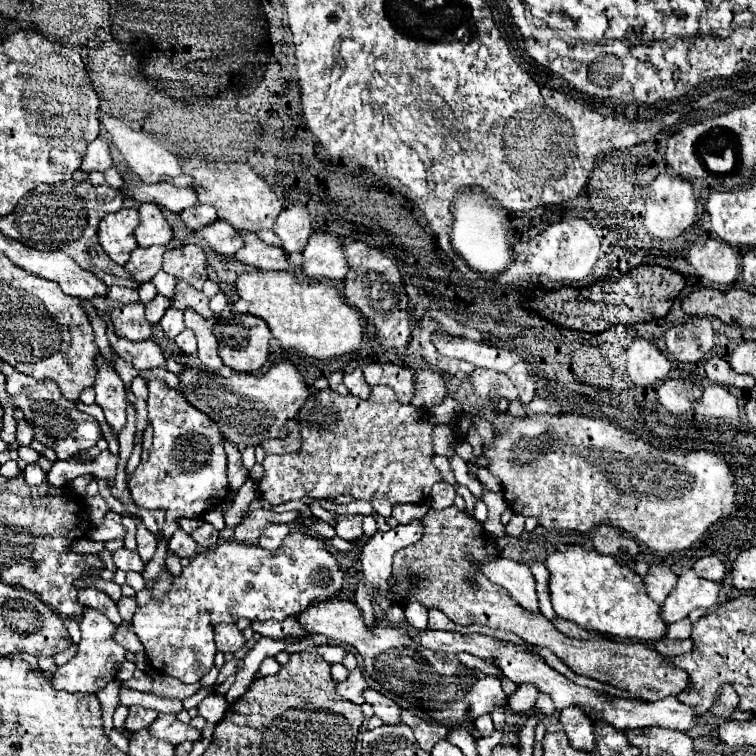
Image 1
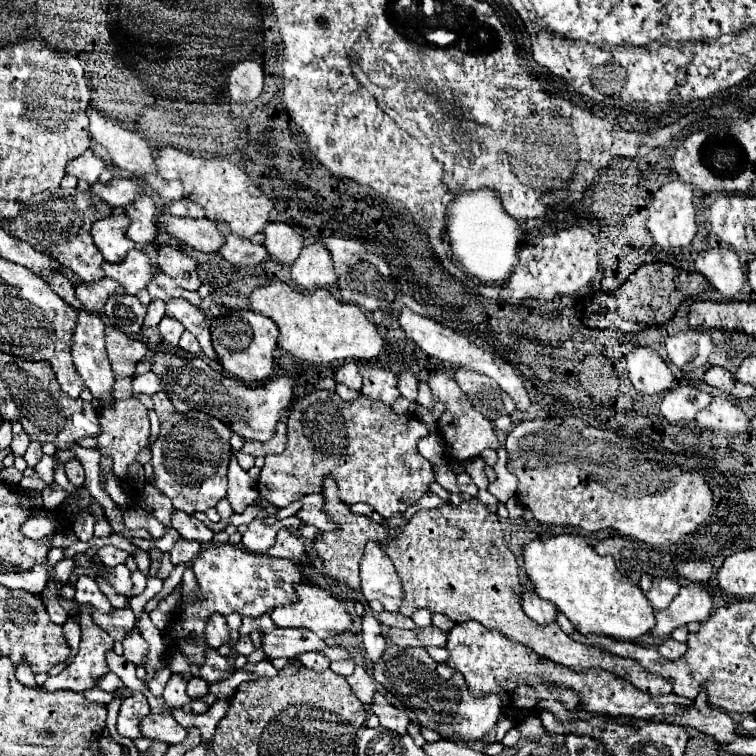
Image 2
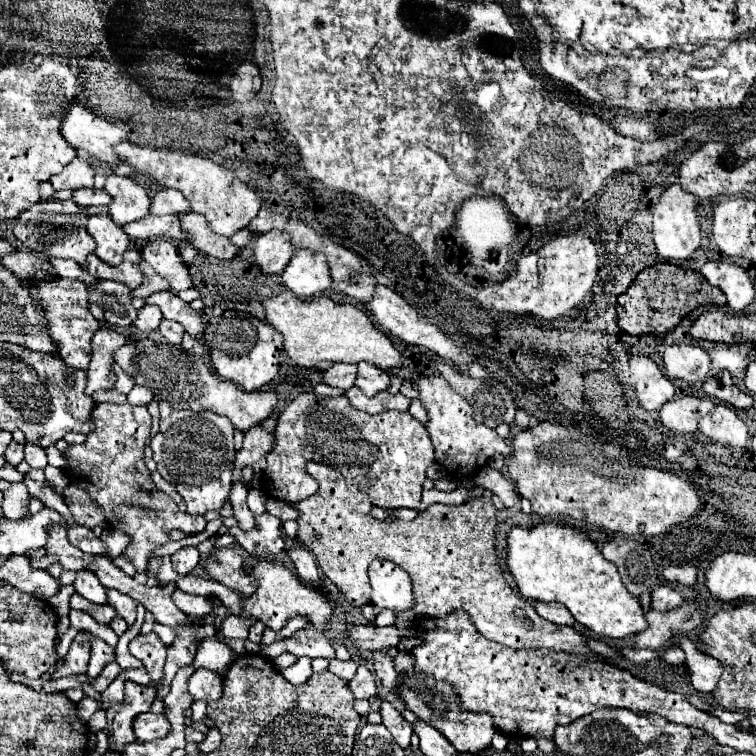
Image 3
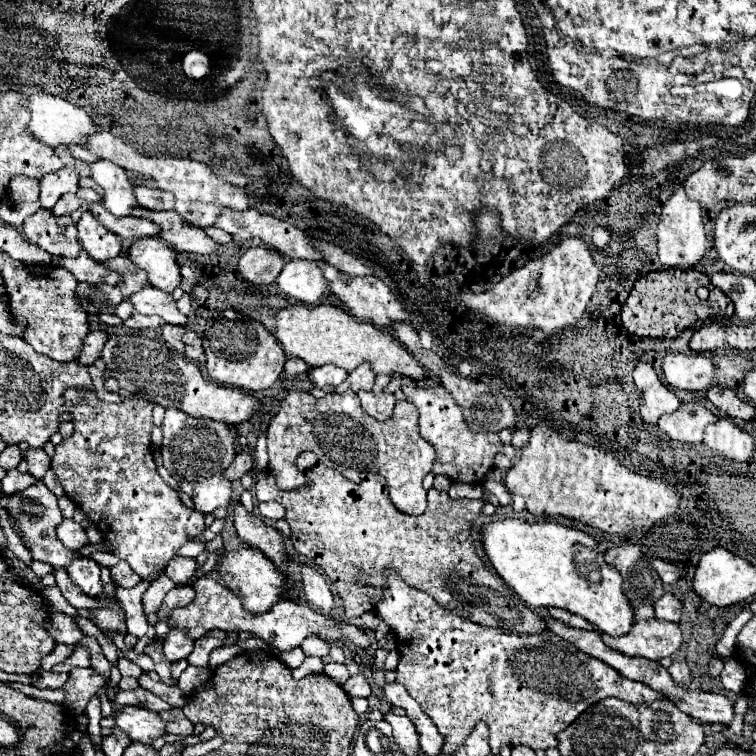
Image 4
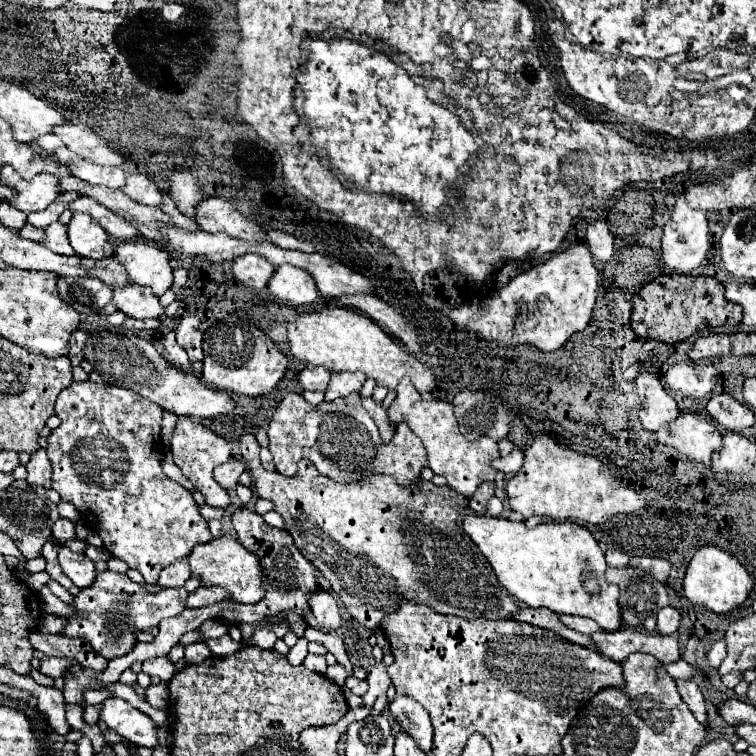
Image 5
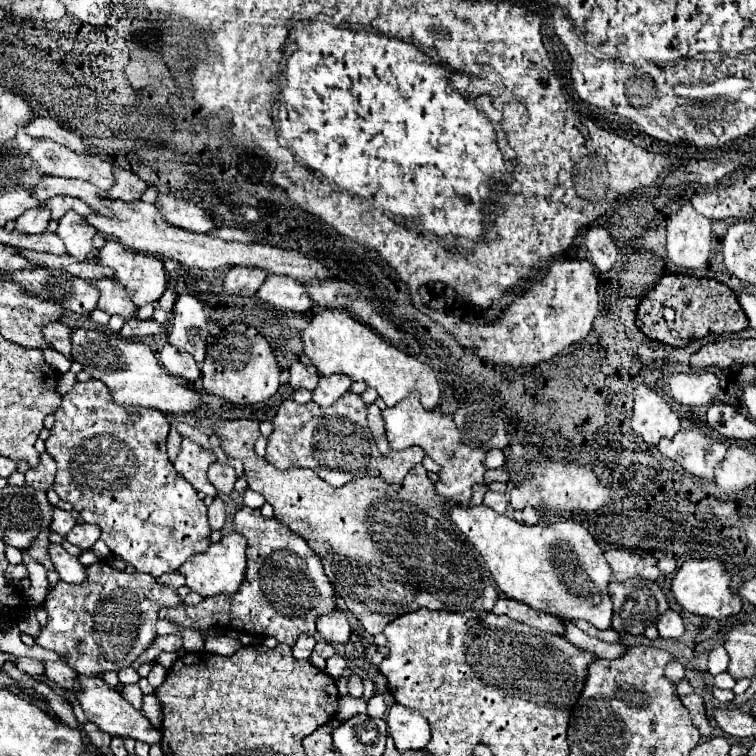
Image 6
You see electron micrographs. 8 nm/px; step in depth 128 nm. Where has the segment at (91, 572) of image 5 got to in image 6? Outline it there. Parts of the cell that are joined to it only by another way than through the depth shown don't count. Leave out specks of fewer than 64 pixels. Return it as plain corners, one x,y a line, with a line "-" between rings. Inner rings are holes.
50,544
50,558
60,574
60,580
70,584
82,584
86,580
84,564
76,556
68,554
60,544

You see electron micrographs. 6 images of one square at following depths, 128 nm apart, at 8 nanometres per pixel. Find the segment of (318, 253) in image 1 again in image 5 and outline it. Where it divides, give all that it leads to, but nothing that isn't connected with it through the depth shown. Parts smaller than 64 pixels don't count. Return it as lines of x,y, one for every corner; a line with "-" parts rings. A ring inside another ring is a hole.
290,264
278,266
278,270
268,282
268,288
276,298
288,300
290,304
296,304
296,306
312,304
320,296
312,274

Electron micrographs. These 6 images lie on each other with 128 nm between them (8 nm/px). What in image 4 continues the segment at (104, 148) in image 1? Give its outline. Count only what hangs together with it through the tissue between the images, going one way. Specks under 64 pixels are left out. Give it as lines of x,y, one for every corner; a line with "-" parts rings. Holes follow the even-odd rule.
62,168
58,172
52,172
42,178
42,190
40,190
40,202
42,208
54,208
58,198
66,192
78,192
78,180
80,174
74,168

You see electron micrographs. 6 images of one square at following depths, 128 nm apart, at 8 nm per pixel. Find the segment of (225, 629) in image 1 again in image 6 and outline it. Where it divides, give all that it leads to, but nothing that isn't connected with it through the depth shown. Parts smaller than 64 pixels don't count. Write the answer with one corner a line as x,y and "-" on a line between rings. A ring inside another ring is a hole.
106,562
92,564
86,570
86,582
58,582
48,594
44,602
48,624
42,628
36,644
58,652
76,672
100,676
106,670
118,672
130,666
154,642
158,612
162,608
174,608
182,600
176,590
160,586
150,574
118,572

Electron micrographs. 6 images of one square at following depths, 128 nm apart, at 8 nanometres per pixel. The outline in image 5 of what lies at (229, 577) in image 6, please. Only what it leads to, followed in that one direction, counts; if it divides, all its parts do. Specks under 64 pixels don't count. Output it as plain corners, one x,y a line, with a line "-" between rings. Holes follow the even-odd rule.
222,536
222,538
210,540
206,544
198,544
190,552
188,562
192,568
192,576
200,576
204,586
222,586
240,604
256,604
264,598
262,566
260,566
258,556
254,552
246,550
240,542
236,542
230,536

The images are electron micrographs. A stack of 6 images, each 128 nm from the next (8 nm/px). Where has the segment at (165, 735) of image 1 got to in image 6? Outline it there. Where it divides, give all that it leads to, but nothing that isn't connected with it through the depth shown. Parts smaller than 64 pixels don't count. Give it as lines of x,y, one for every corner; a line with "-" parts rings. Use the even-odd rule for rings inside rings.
80,676
78,682
80,682
82,690
76,692
76,696
82,704
82,710
84,710
86,718
92,724
96,724
100,730
108,732
110,736
130,736
130,738
146,742
150,746
160,742
160,730
154,728
140,710
136,710
130,702
126,702
122,698
122,694
118,694
114,688
110,688
102,678
98,678
98,676

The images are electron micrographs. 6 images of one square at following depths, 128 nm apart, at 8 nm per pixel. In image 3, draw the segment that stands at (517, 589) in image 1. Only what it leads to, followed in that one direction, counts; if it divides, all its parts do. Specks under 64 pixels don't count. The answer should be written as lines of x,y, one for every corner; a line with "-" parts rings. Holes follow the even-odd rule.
536,602
534,610
538,612
538,616
542,616
544,620
548,620
552,624
566,624
566,626
574,624
574,618
568,612
568,608
558,602

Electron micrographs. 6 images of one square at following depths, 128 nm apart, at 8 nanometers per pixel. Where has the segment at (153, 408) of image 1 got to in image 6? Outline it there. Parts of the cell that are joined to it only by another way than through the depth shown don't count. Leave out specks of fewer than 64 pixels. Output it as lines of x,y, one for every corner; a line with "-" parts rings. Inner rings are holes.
182,436
180,454
174,460
174,468
176,468
176,472
180,472
180,476
184,476
194,486
194,490
216,498
218,492
206,476
206,470
214,460
216,460
216,456
212,450
202,448
198,442

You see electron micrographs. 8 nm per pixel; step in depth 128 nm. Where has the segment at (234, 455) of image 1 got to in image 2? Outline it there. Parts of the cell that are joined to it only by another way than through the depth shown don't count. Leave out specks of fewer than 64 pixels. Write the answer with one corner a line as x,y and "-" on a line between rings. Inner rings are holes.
234,454
230,460
230,466
228,466
228,496
226,498
230,500
234,512
238,512
238,514
244,512
246,506
258,498
254,480
248,476
246,470
240,468

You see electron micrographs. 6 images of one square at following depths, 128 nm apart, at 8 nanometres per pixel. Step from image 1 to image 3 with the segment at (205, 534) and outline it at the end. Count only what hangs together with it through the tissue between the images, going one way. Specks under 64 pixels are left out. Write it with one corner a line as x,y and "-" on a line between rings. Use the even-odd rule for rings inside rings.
128,402
96,404
92,422
96,424
96,430
88,434
86,444
70,446
66,450
70,464
66,470
68,478
102,506
110,528
130,534
132,542
126,548
126,556
138,572
146,572
152,552
168,542
170,530
198,534
204,530
206,520
204,516
190,516
182,512
170,496
154,486
150,470
144,466
144,446
150,436
150,414
146,406
132,406

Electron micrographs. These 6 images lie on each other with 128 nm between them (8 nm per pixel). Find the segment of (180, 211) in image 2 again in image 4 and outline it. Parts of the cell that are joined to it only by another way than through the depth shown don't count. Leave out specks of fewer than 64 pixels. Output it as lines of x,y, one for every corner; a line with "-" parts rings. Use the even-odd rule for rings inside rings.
136,186
134,194
140,202
140,206
148,210
172,210
174,208
174,196
172,192
164,192
158,188
146,188
146,186

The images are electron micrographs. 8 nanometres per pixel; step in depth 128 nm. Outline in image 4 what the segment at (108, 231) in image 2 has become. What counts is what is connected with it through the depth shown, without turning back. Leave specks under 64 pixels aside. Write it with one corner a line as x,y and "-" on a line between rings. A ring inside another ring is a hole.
84,212
78,222
78,240
82,248
98,262
116,258
122,254
122,240
114,232
108,232
90,212

